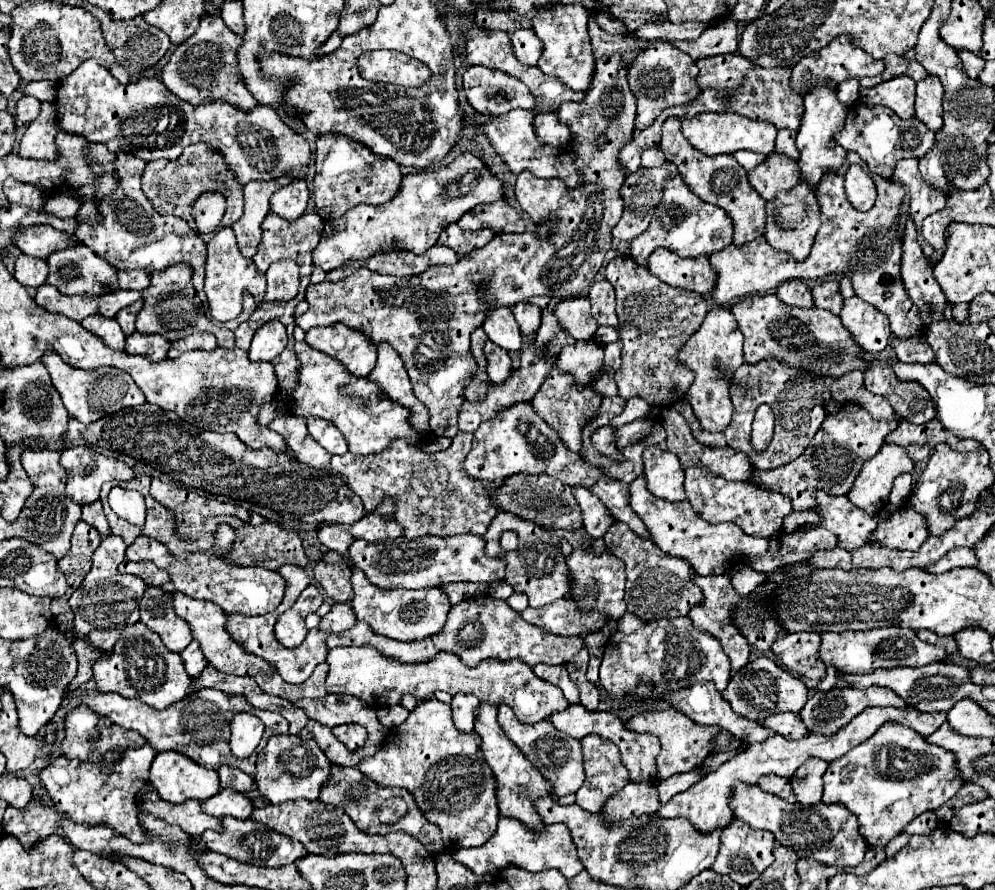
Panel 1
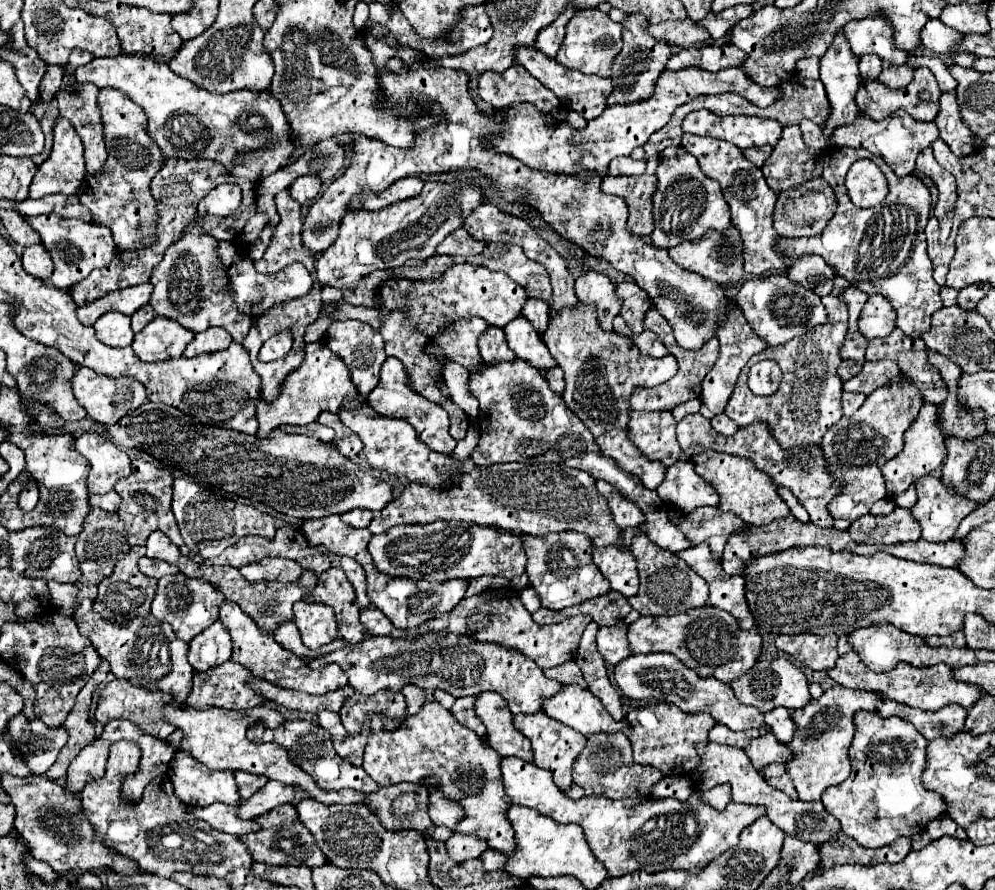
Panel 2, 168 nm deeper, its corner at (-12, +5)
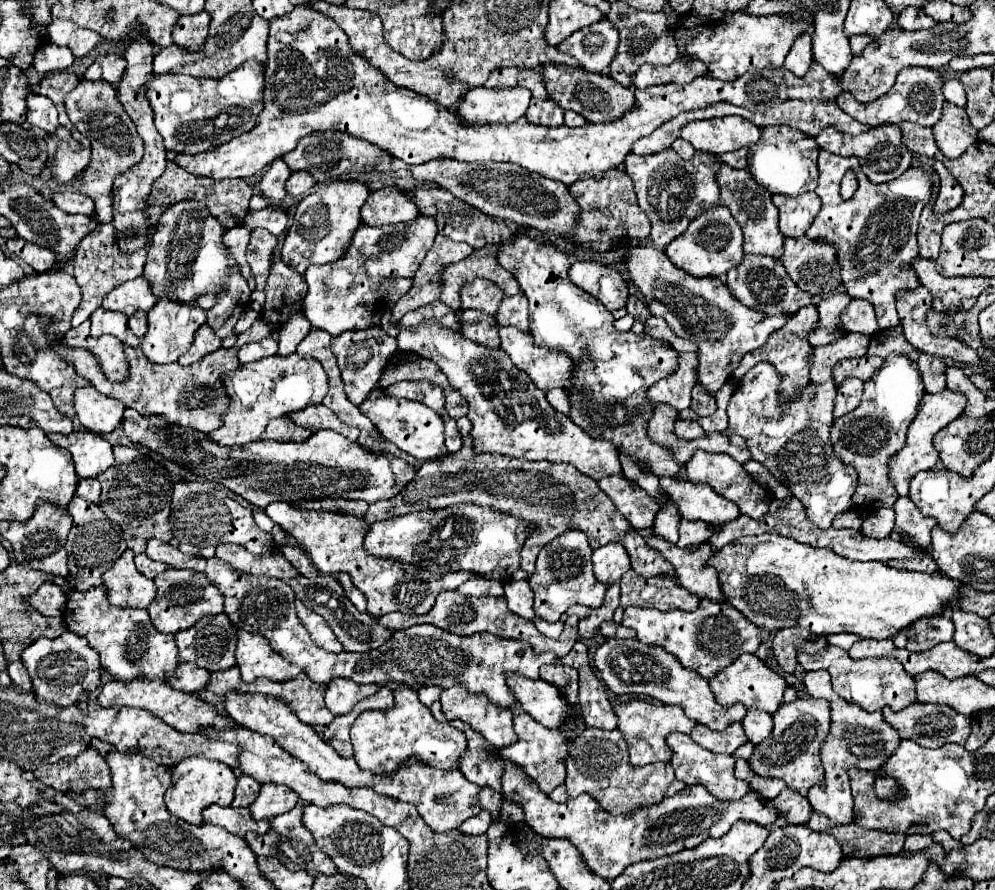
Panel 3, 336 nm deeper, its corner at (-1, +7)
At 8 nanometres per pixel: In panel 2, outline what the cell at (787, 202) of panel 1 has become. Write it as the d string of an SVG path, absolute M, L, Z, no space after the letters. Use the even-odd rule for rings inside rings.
M823 177L811 179L809 183L783 191L777 199L777 207L775 207L775 231L781 237L813 237L813 235L821 235L825 225L829 223L829 219L833 217L837 209L837 199L833 189L829 187L829 183Z

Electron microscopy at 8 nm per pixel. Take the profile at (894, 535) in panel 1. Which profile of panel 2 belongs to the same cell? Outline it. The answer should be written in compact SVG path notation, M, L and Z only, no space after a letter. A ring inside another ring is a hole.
M925 475L921 477L917 483L915 483L915 489L917 489L917 495L919 495L919 501L915 503L915 507L911 509L913 511L913 517L919 521L921 525L921 531L923 531L923 537L925 541L947 541L947 539L953 539L953 531L957 531L961 519L965 519L965 515L969 515L979 503L977 501L969 501L961 495L957 495L951 485L945 485L939 477L933 477L933 475Z

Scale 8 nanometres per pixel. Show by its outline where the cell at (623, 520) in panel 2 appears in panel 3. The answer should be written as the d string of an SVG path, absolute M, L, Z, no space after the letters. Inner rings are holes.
M624 475L604 477L598 485L634 529L648 529L652 525L654 515L660 507L652 497L648 497L646 491L630 487Z

